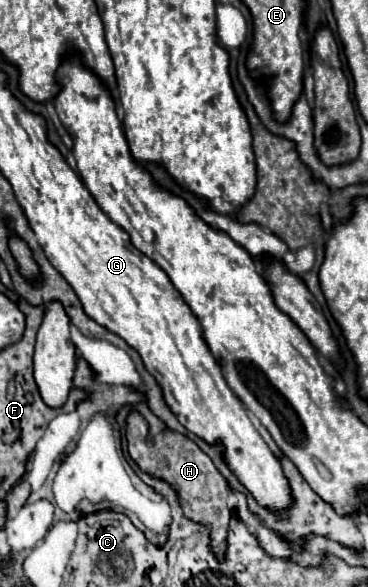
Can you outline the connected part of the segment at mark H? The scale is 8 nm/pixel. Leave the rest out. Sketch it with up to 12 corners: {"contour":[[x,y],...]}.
{"contour":[[129,417],[129,455],[169,481],[223,557],[227,481],[191,439]]}

